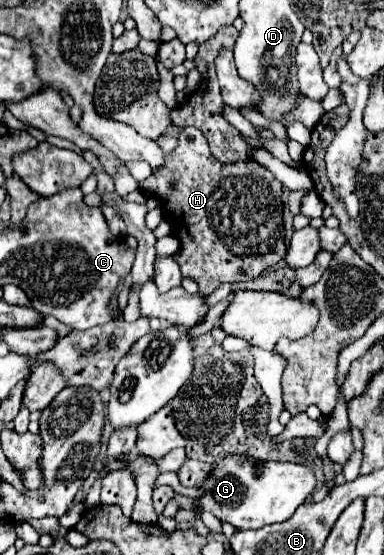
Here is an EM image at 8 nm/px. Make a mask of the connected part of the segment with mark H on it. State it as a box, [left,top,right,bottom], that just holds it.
[138,127,284,295]

